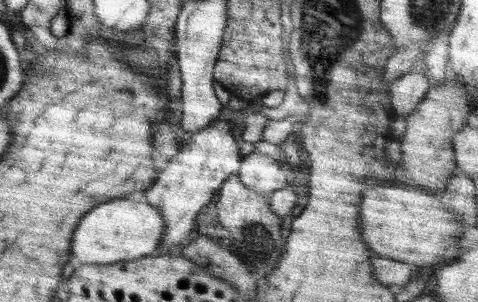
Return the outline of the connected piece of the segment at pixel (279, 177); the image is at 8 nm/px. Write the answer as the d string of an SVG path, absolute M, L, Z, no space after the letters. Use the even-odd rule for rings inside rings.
M257 151L242 157L237 175L247 188L266 196L293 182L283 161Z

